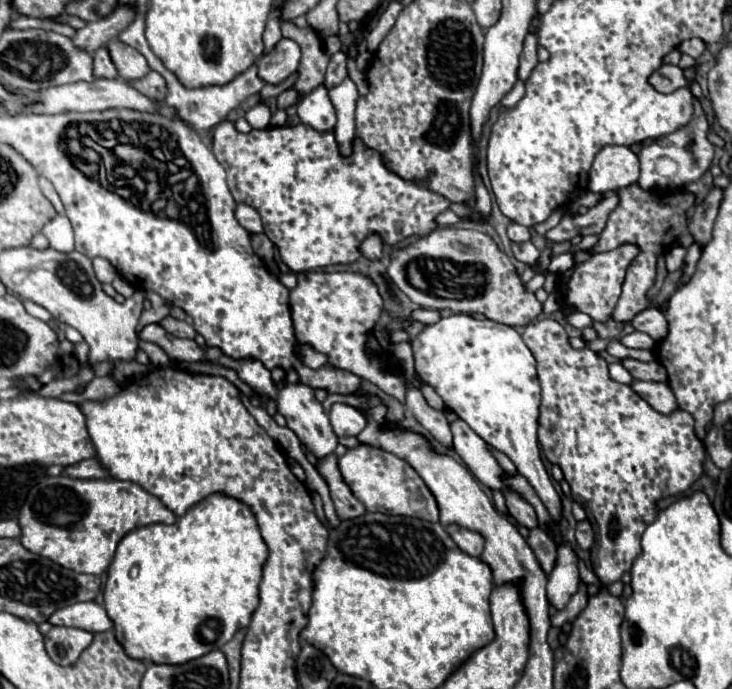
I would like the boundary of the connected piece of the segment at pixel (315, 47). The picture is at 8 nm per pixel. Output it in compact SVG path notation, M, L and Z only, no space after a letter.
M291 21L281 23L281 35L287 39L293 39L301 47L301 63L297 69L297 81L291 85L299 93L299 99L319 87L325 79L325 71L329 65L329 57L323 51L319 35L311 29L299 29Z

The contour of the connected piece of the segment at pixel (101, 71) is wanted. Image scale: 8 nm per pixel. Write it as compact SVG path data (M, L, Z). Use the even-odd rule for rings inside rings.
M101 47L93 53L93 75L95 77L105 77L105 79L115 79L117 77L117 69L111 63L107 47Z

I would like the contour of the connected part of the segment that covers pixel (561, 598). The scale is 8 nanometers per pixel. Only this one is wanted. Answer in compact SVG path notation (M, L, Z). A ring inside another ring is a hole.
M569 543L559 547L555 569L547 577L547 599L555 609L563 609L577 591L581 579L577 571L577 553Z

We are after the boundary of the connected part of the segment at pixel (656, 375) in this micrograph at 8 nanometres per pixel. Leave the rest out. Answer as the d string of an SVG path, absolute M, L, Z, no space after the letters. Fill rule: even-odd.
M621 359L621 365L635 377L641 381L667 381L667 371L665 367L661 367L661 363L651 361L651 363L643 363L637 359Z

